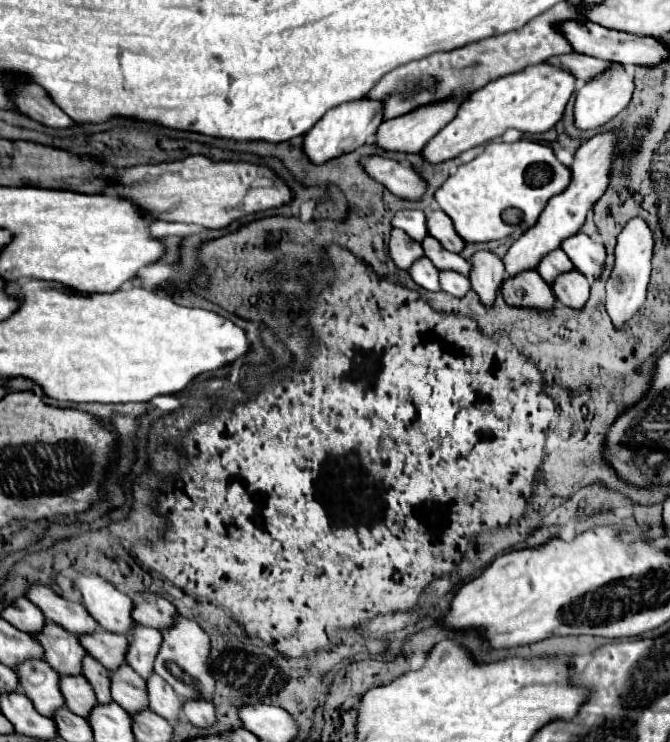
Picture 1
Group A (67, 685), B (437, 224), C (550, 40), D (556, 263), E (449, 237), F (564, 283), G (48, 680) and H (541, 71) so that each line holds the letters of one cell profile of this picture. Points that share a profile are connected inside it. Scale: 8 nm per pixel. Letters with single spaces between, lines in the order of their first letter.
A
B E
C
D
F
G
H

